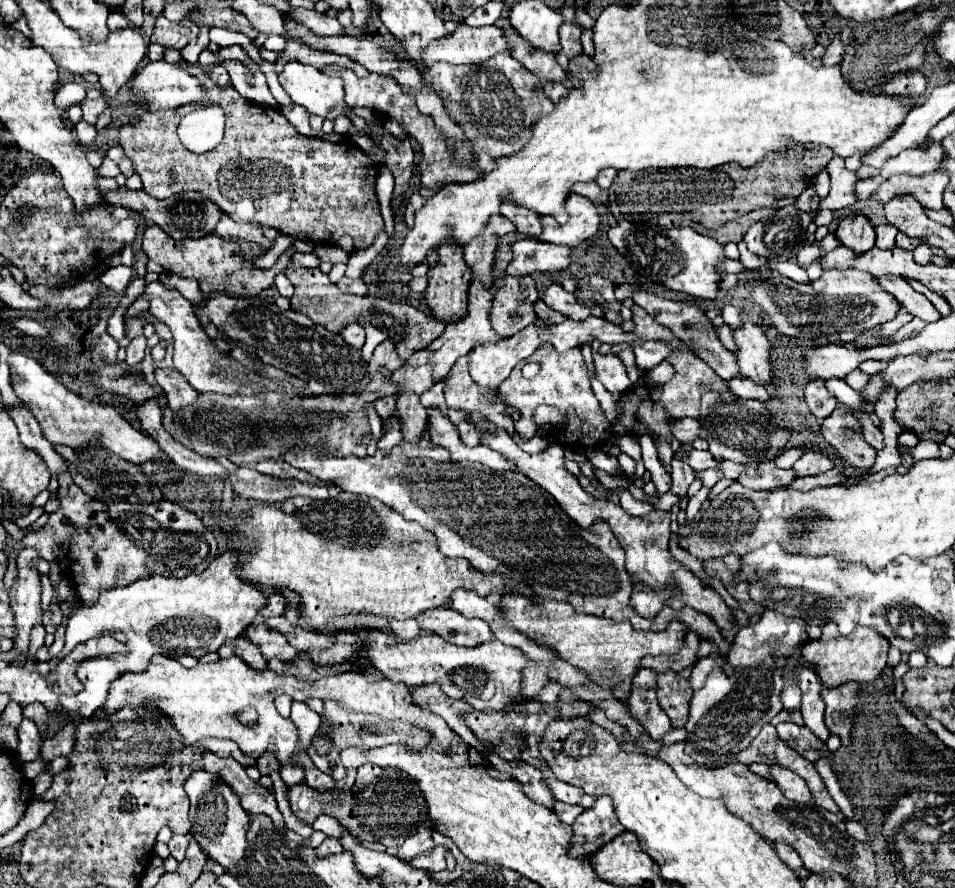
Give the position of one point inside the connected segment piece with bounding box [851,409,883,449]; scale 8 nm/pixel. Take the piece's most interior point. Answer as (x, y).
(871, 434)

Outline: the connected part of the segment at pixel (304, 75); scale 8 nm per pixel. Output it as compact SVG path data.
M299 61L285 63L279 73L279 83L291 95L293 103L305 107L311 115L337 119L349 109L343 101L343 81L321 73L313 65Z

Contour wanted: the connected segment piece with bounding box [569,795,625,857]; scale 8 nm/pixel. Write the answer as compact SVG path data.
M597 797L591 809L585 809L573 823L573 837L569 855L587 857L595 853L601 845L615 839L625 827L619 823L611 797Z

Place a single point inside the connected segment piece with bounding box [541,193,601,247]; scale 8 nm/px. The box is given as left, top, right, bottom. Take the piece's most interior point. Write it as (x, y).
(584, 220)

